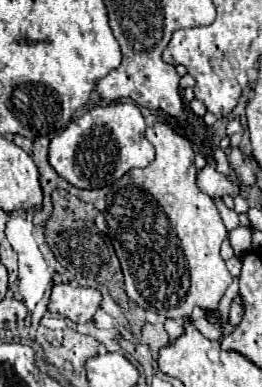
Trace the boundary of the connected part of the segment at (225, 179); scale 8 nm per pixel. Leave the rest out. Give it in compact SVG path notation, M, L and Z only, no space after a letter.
M205 166L199 174L197 174L197 186L205 192L205 194L209 194L211 198L215 198L215 196L225 196L225 194L229 194L229 196L239 196L239 192L241 192L241 188L239 188L239 184L235 184L229 176L223 176L223 174L219 174L213 166Z

